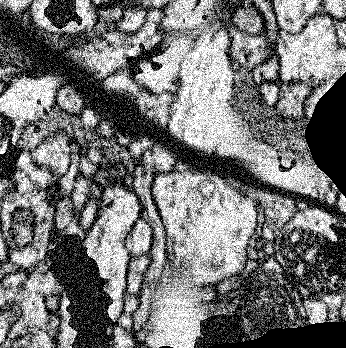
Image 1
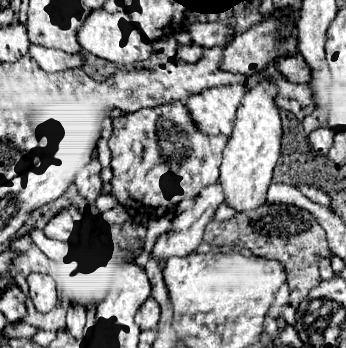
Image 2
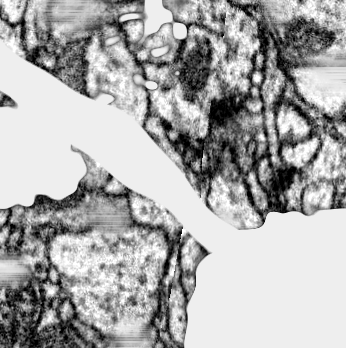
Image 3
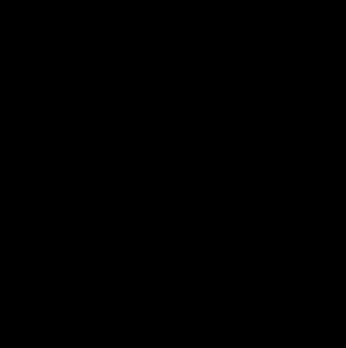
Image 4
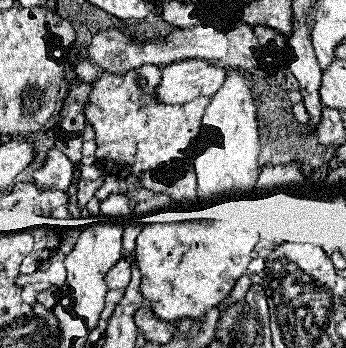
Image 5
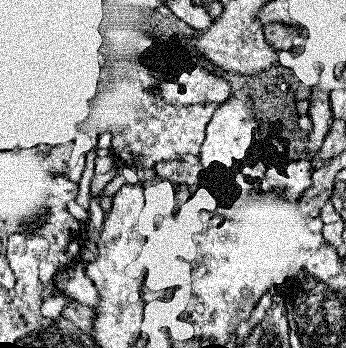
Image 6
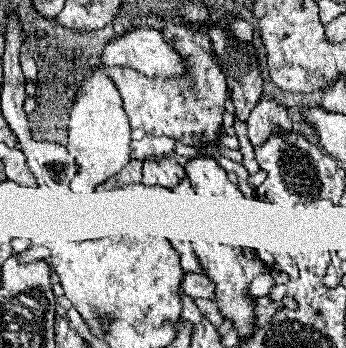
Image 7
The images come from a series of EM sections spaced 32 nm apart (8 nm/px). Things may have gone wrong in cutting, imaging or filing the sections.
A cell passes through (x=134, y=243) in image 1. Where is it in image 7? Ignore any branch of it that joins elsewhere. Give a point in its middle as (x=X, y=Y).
(x=196, y=285)

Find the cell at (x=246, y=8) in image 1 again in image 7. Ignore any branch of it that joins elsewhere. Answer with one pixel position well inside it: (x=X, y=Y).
(x=51, y=3)

